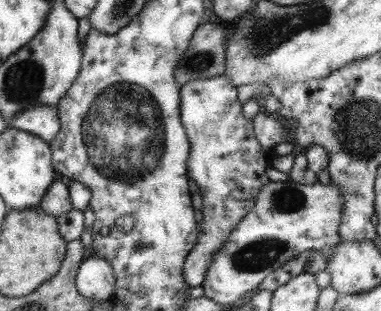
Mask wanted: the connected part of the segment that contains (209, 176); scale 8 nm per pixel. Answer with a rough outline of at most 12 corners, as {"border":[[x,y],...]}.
{"border":[[223,72],[180,88],[189,176],[203,200],[186,281],[268,184],[254,119]]}

